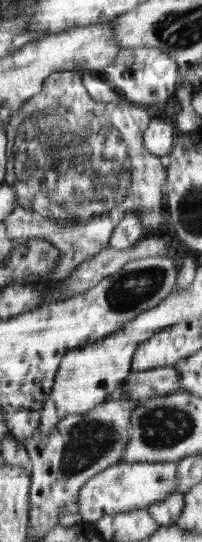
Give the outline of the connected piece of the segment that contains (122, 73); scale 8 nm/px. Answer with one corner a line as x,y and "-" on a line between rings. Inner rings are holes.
153,47
119,49
112,63
94,72
104,79
116,92
124,96
124,101
148,107
151,103
164,103
174,93
178,85
177,60
167,52

